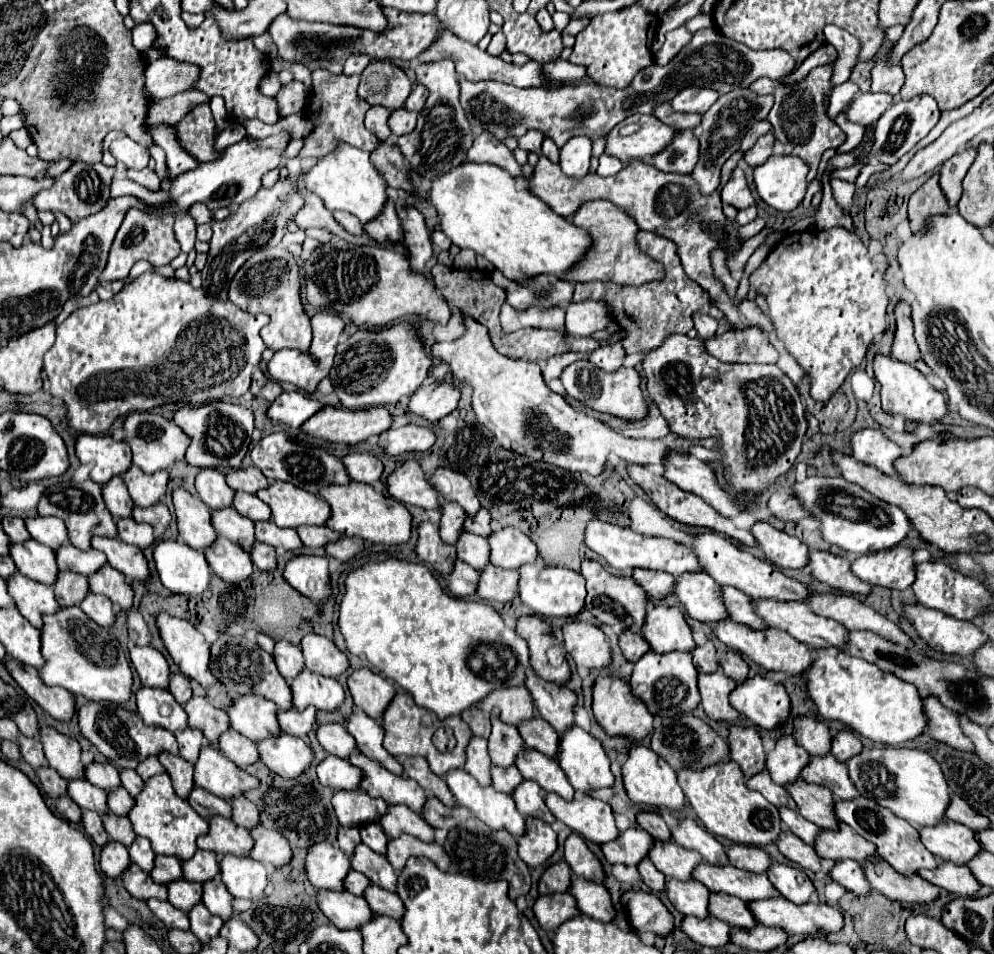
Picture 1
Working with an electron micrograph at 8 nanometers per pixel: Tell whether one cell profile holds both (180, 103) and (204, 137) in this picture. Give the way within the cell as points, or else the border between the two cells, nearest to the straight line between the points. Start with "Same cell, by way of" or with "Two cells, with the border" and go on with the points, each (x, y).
Two cells, with the border (175, 126), (194, 106), (198, 106), (201, 103), (209, 103)

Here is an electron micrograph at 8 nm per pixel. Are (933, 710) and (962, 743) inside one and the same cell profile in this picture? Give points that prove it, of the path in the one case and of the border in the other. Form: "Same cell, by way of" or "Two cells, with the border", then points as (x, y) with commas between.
Same cell, by way of (953, 730), (956, 743)

